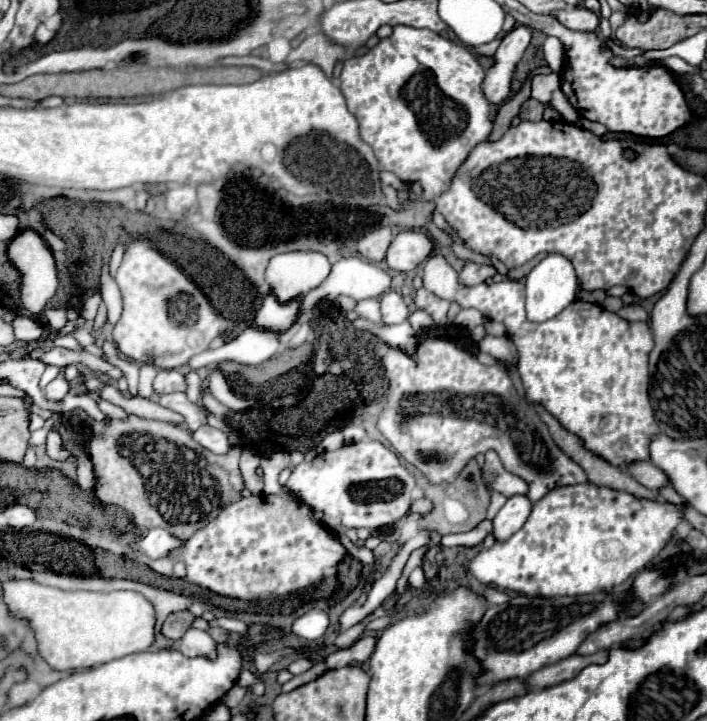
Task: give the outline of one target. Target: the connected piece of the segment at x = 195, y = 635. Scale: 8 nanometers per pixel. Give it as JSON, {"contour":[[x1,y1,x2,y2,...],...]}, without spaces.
{"contour":[[187,629,185,635,175,643,175,649,179,649,183,655,187,657,197,657,197,655,205,655,205,657,213,657,213,649,215,649,215,641,211,639,211,635,207,631,199,631,199,629]]}

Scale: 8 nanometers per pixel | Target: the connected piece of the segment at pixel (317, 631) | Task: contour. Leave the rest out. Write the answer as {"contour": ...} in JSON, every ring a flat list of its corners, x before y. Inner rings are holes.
{"contour":[[311,609,293,621,289,631,291,631,291,635,313,643,325,635,327,627,329,627,329,613,325,613,321,609]]}

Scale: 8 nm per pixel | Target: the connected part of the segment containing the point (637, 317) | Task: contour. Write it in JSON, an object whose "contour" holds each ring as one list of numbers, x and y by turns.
{"contour":[[627,305,617,311,617,315,625,321,647,321,647,313,641,305]]}

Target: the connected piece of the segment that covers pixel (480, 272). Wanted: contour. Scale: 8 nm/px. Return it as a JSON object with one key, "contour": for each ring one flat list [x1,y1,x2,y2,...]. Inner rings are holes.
{"contour":[[467,263,463,267,463,271,459,273,459,283,465,287,473,287,483,283,485,279,493,277,497,271,495,267,487,267,487,265,477,265,477,263]]}

